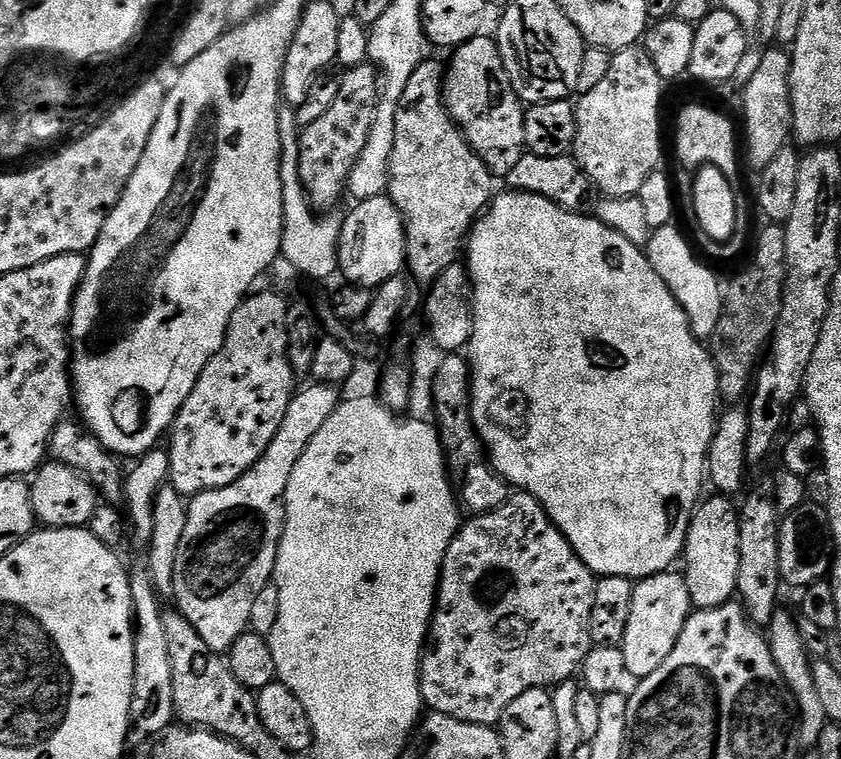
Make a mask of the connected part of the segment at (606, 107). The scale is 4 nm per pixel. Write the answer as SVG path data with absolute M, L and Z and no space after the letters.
M633 46L630 48L619 49L613 55L610 62L610 71L607 72L606 78L602 78L602 82L598 82L598 86L594 86L594 90L583 93L575 101L576 105L576 147L574 149L574 159L579 164L580 169L592 179L593 184L605 197L613 196L639 196L642 190L642 182L646 182L646 178L650 178L650 174L657 171L661 167L660 164L660 99L664 96L665 81L661 80L658 70L654 70L654 62L650 62L648 53L643 47Z

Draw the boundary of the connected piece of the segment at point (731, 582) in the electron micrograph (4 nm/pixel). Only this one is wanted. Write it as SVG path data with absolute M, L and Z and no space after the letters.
M712 494L707 500L708 497L692 513L682 553L682 575L696 610L721 608L737 595L740 514L737 505L723 494Z

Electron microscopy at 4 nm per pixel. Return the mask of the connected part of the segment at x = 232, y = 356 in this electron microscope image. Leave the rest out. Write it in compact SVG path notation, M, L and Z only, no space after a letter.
M259 292L249 295L240 303L238 310L234 310L224 345L202 370L190 398L186 398L180 407L180 413L170 429L172 445L166 448L170 484L185 498L230 486L230 482L242 478L242 474L246 474L246 470L262 458L274 434L278 434L278 426L282 426L282 418L292 402L294 379L288 361L287 330L290 304L276 292Z

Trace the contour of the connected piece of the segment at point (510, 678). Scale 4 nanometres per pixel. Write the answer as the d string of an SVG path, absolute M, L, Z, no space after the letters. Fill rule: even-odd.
M517 491L509 495L508 501L502 507L495 508L484 516L473 516L467 522L461 523L460 531L450 542L450 550L446 550L446 558L442 562L440 585L436 587L436 611L432 613L432 626L428 630L428 639L420 662L420 693L425 705L432 712L441 712L462 722L496 726L499 725L506 706L510 706L514 698L522 698L526 690L551 690L557 684L573 679L579 673L586 654L594 646L590 634L590 618L594 610L596 581L597 577L581 562L568 539L544 513L542 505L527 492Z

